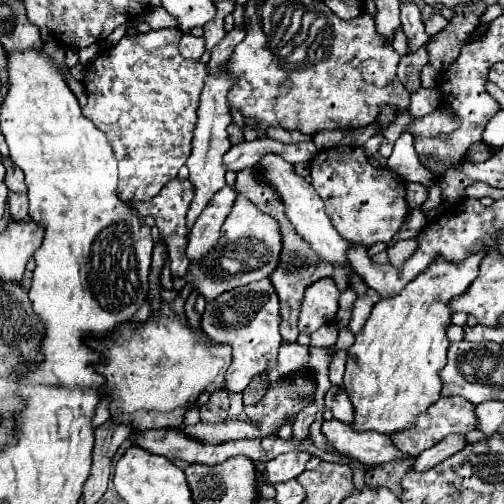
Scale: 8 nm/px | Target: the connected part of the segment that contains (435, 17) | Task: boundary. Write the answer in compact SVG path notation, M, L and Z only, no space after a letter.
M432 14L430 18L428 18L428 22L426 22L426 34L428 36L434 36L434 34L438 34L440 30L444 30L448 26L448 20L442 16L442 14Z

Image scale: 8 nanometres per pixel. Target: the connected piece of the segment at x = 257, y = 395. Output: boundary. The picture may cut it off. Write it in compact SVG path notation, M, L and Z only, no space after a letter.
M262 372L260 376L254 376L248 384L248 388L242 392L244 394L244 404L256 404L268 390L270 382L268 382L268 376L266 372Z

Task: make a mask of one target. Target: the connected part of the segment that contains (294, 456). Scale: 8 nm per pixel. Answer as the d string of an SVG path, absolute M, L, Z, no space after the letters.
M306 452L280 454L280 456L272 458L266 464L264 480L270 482L270 484L278 484L278 482L292 480L292 478L296 478L296 476L300 476L304 472L304 466L306 466L308 460L310 460L310 456Z

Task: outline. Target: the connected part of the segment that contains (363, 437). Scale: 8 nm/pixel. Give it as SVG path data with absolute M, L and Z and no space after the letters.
M324 420L320 430L326 436L328 446L340 454L356 458L366 466L384 464L406 456L392 444L388 436L380 432L356 432L350 424L338 420Z

